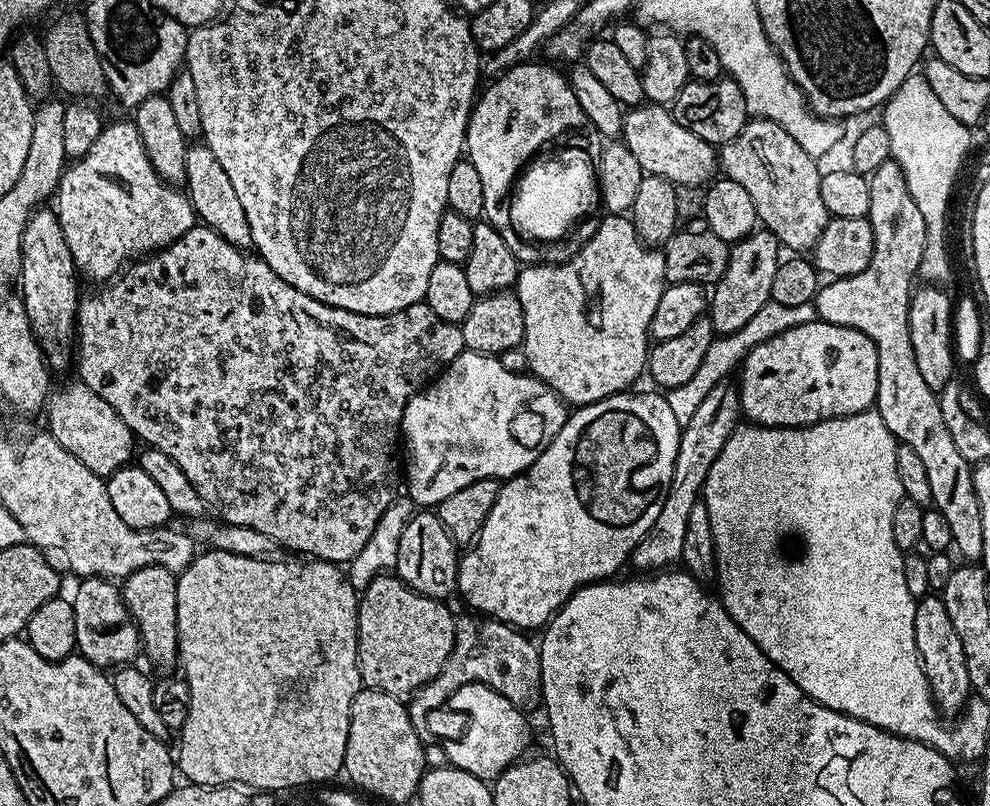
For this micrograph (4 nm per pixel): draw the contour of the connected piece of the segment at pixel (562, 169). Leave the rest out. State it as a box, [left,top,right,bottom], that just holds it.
[502,150,602,264]

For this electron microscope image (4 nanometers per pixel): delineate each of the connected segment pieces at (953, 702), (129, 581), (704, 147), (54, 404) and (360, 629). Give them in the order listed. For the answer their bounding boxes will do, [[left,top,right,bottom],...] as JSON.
[[914,594,972,718],[122,566,180,668],[622,102,718,186],[46,382,137,478],[356,574,457,698]]

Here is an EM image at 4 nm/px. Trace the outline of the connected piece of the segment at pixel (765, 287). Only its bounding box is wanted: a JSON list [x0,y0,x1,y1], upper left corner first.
[706,230,782,336]

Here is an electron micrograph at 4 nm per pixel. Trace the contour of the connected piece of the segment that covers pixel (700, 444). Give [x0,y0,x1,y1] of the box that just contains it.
[630,382,741,574]

